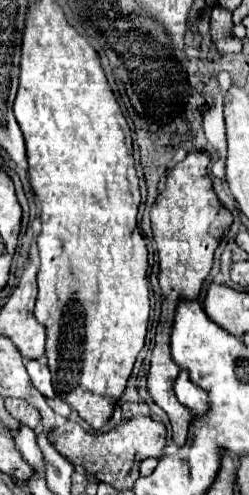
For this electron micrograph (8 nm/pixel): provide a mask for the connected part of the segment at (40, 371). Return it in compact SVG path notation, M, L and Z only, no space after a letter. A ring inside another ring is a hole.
M27 362L27 372L31 376L33 386L45 396L45 398L55 398L53 386L51 386L51 374L47 366L41 366L39 362Z

